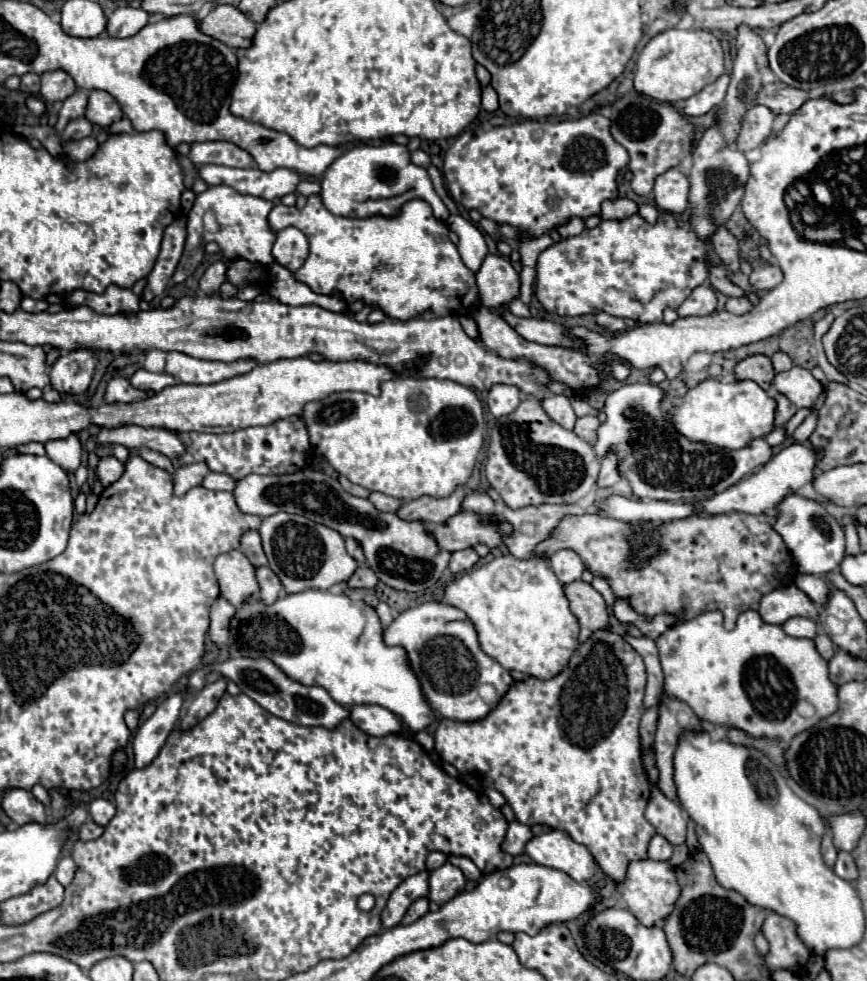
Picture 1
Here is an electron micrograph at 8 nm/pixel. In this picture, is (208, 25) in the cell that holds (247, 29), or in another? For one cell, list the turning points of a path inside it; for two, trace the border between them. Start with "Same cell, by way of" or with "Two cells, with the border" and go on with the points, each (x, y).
Same cell, by way of (227, 23)

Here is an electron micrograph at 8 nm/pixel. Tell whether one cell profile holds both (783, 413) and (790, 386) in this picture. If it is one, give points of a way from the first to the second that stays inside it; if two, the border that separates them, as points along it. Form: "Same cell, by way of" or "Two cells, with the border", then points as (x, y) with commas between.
Two cells, with the border (773, 390), (775, 392), (781, 393), (782, 395), (785, 395), (797, 407), (797, 410)

